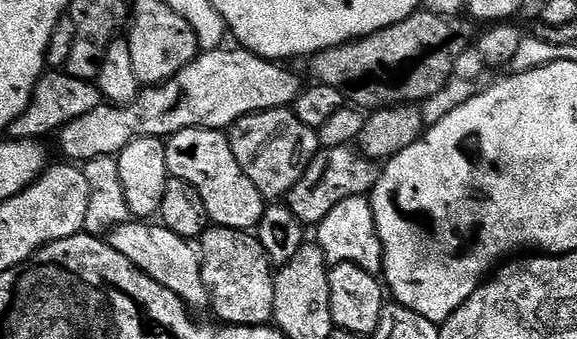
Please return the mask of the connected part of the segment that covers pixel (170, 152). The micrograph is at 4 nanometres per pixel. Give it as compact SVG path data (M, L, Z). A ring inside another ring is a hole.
M187 128L178 134L167 137L164 149L166 150L169 177L186 182L190 186L194 186L194 190L198 190L202 202L206 202L206 214L213 225L245 230L255 229L259 225L266 201L258 190L258 186L254 186L254 182L250 182L250 178L246 178L246 174L242 174L242 166L238 166L238 158L234 158L234 150L223 131L215 128Z

